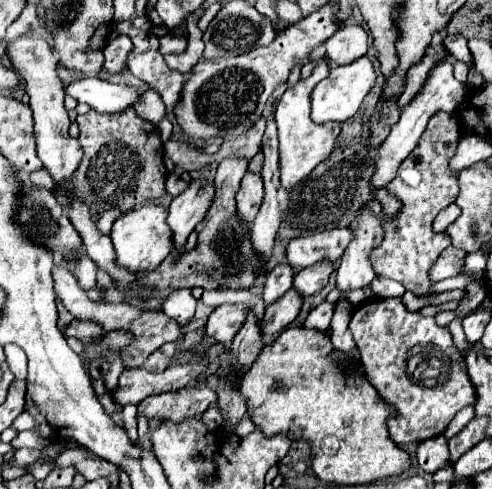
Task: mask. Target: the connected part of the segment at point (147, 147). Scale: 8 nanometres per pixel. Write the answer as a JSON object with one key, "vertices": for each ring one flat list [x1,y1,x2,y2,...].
{"vertices":[[127,107,121,113,111,113,111,115,91,109,85,115,77,115,77,123,81,129,79,143,83,149,83,159,81,159,79,167,75,169,75,173,71,175,65,189,59,183,55,185,55,189,53,189,55,195,65,195,67,199,83,201,89,207,89,211,97,217,109,209,117,209,121,215,125,215,125,213,133,211,135,207,141,207,147,201,157,201,165,195,167,169,163,163,163,141,153,123,139,119,131,107]]}

